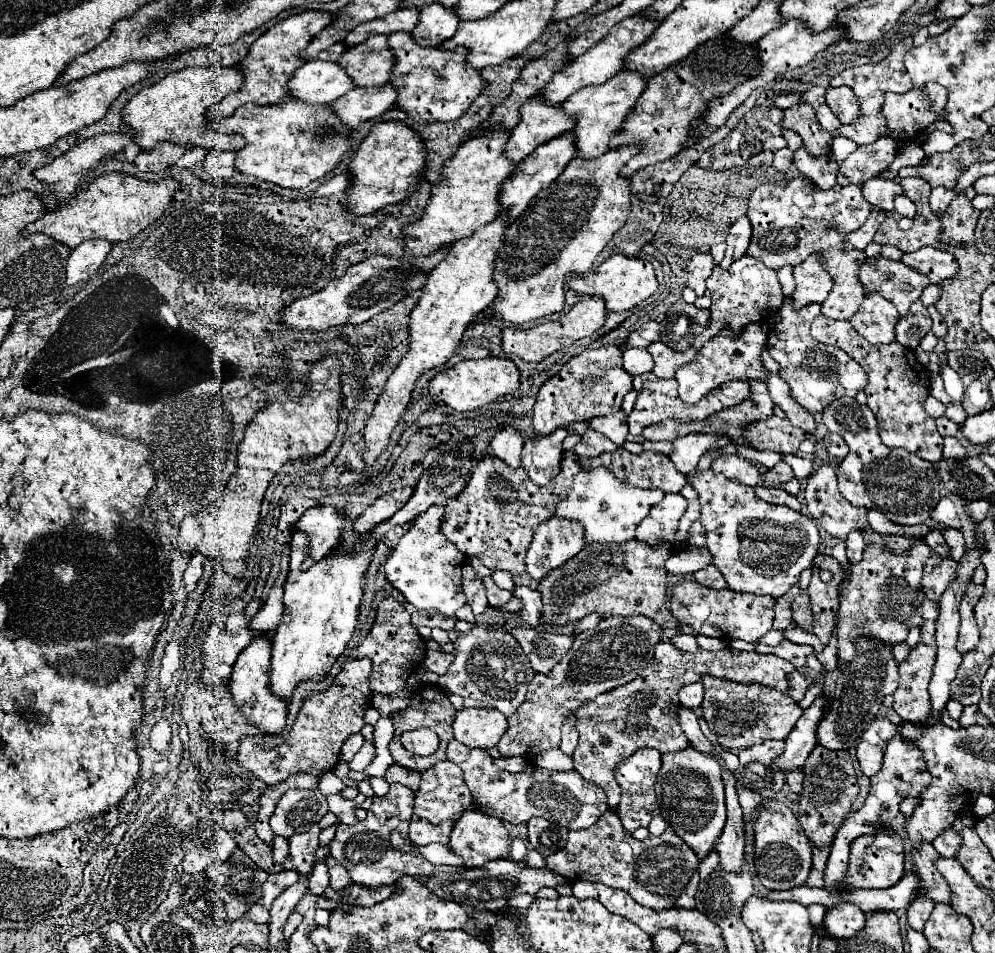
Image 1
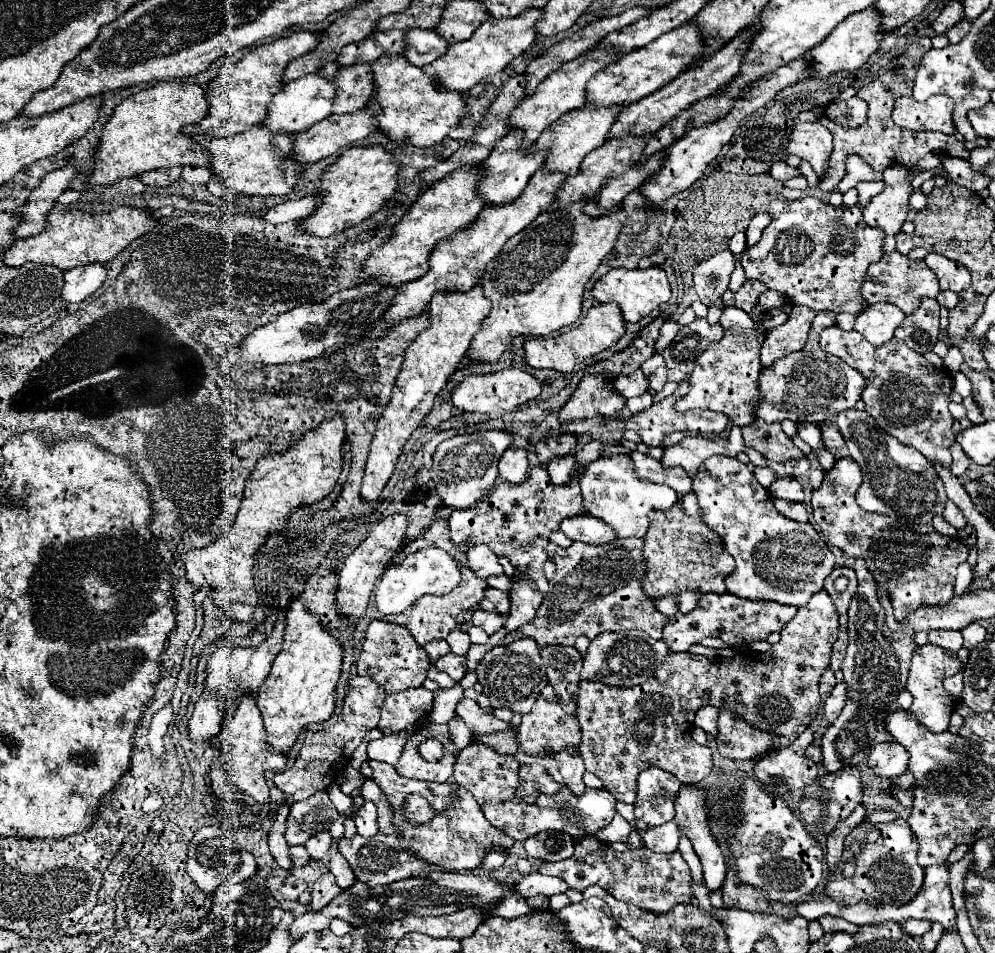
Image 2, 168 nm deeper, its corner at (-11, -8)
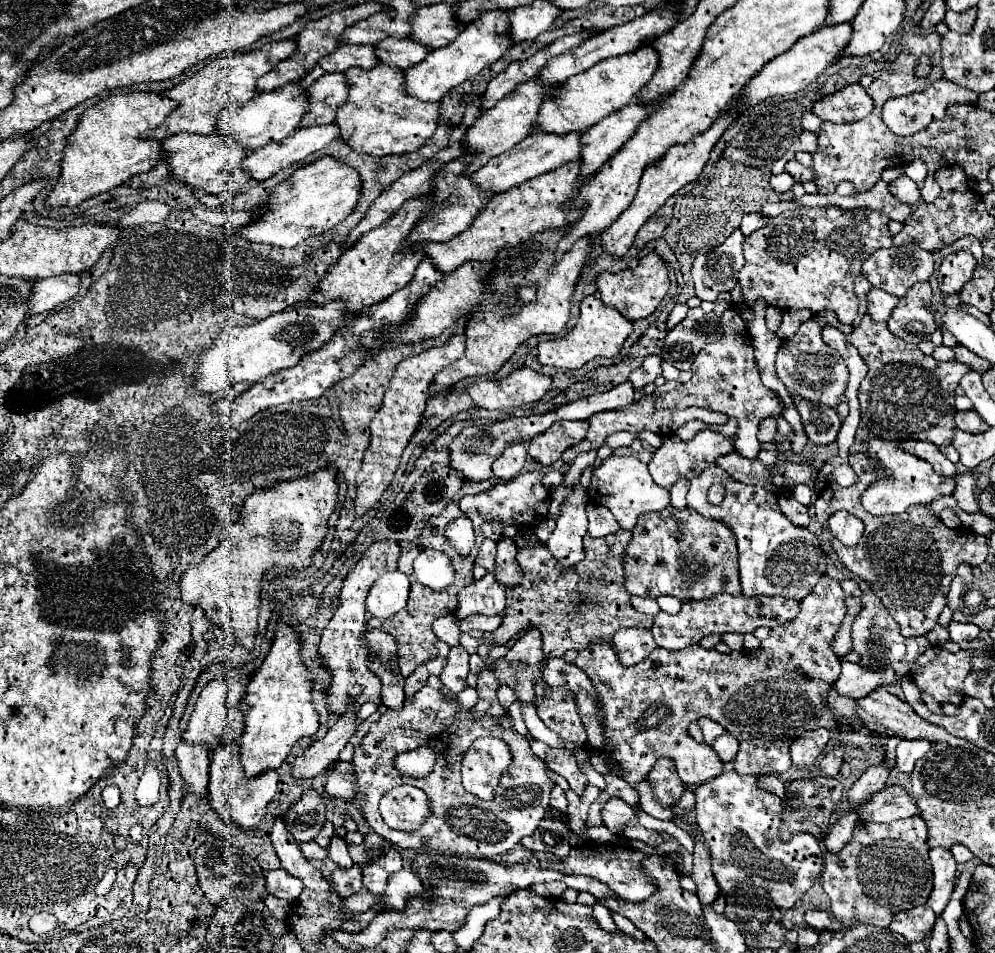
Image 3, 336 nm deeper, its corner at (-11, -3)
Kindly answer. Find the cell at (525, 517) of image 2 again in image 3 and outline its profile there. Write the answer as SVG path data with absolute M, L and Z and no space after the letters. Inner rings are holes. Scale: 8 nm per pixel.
M542 470L524 472L518 478L514 478L510 482L498 482L480 494L464 496L458 506L462 510L480 514L488 522L500 522L504 528L514 526L520 534L534 534L536 528L548 518L548 510L550 510L552 492L542 484L542 478L544 478Z

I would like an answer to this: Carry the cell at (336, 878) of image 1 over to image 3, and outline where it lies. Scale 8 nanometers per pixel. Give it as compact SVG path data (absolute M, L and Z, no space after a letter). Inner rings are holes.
M332 838L332 842L330 842L330 846L328 846L328 856L330 856L330 860L332 862L336 862L338 866L344 866L344 868L348 868L348 866L352 866L354 862L350 860L350 854L348 854L348 850L346 850L346 840L342 840L342 838Z

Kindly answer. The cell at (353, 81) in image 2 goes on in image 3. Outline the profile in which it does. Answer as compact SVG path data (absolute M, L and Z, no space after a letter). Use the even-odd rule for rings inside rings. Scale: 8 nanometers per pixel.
M340 72L324 74L310 86L308 98L310 98L310 108L300 126L332 124L336 110L340 110L340 106L348 102L346 74L340 74Z

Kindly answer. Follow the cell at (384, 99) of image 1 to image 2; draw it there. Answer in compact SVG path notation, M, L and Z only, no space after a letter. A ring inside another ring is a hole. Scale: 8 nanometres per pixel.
M368 107L356 111L354 115L330 115L328 119L322 119L320 123L316 123L316 125L312 125L312 127L300 131L300 133L296 135L296 139L294 139L292 153L294 153L296 163L300 163L300 165L302 165L302 163L304 163L304 165L316 163L316 161L320 161L320 159L324 159L324 157L334 155L336 151L344 149L346 145L354 145L356 141L368 137L368 135L374 133L374 131L376 131L376 119L374 119L374 115L372 115L372 111L370 111Z

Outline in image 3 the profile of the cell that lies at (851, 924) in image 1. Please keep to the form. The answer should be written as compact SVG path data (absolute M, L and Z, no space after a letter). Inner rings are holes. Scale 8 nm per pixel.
M808 910L804 914L804 922L812 928L818 928L818 930L824 930L824 928L830 928L830 924L834 922L832 920L832 914L824 912L824 910Z

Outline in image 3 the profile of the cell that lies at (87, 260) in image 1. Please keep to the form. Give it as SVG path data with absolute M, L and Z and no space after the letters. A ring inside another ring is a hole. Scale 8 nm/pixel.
M60 274L52 278L44 278L36 282L34 292L30 296L30 314L38 314L44 310L52 310L56 304L64 304L74 298L80 290L78 274Z

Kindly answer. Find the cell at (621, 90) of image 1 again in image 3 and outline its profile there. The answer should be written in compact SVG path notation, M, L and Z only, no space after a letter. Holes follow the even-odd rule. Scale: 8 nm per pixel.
M536 130L530 136L526 136L520 144L516 144L510 152L504 152L496 158L492 158L486 166L482 166L478 172L472 174L472 180L490 192L506 192L512 186L520 186L522 182L528 182L544 172L556 170L558 166L570 162L570 160L580 160L580 134L582 132L568 132L568 134L552 134L544 130Z

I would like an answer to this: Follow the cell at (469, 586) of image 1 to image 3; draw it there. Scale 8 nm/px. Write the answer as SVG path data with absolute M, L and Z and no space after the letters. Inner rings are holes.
M474 614L474 616L468 616L462 620L460 624L460 630L466 632L466 630L482 630L482 632L492 632L500 626L502 622L502 616L484 616L484 614Z

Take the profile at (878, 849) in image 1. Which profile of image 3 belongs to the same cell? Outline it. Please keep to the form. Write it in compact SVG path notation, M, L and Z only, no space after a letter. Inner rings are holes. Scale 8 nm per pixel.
M920 816L890 824L858 822L852 840L840 852L826 852L822 886L830 896L832 914L842 926L864 922L886 928L896 912L922 906L928 900L932 890L932 866L926 838L928 830ZM838 860L842 860L846 868L840 868Z

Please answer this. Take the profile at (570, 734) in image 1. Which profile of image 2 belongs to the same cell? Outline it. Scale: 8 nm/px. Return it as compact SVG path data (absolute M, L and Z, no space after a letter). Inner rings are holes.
M560 751L556 755L546 755L546 757L536 757L540 765L544 765L552 777L566 785L574 795L582 795L586 785L582 783L582 775L584 775L584 761L580 757L570 757L568 753Z

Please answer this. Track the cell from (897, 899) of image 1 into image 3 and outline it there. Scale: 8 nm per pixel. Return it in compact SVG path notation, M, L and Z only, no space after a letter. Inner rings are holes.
M932 848L930 850L930 862L934 868L934 888L926 902L928 908L932 908L936 914L942 914L944 908L950 902L954 882L956 882L956 860L950 850Z

